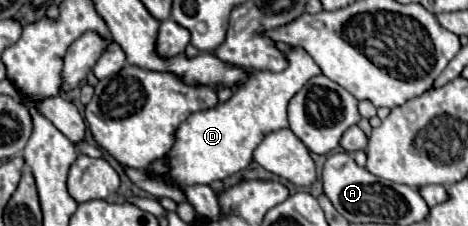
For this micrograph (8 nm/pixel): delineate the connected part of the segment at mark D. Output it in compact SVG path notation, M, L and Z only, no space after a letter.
M291 46L283 54L287 60L287 68L283 72L253 70L245 84L227 102L219 102L209 110L193 112L181 128L177 128L177 144L173 144L167 152L171 180L183 186L225 180L251 162L253 150L265 134L287 128L287 106L291 98L305 86L307 80L319 76L321 68L301 46Z

